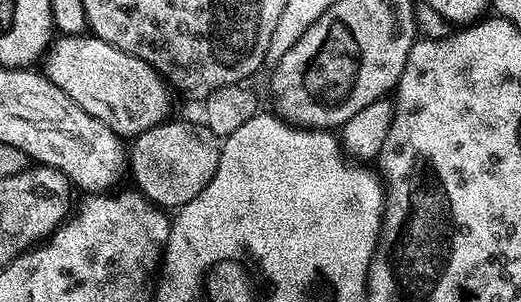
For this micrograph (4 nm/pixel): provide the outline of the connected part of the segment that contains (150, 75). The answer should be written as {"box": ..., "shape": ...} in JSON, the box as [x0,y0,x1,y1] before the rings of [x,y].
{"box":[43,35,170,138],"shape":[[[61,35],[47,49],[43,64],[43,75],[58,90],[87,106],[93,116],[99,116],[121,138],[135,138],[169,119],[170,88],[164,77],[137,56],[126,54],[96,36]]]}

